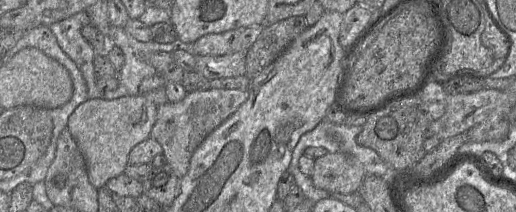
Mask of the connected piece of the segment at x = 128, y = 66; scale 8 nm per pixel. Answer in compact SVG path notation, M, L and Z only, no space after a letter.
M111 25L110 38L114 45L122 50L125 57L123 67L118 72L118 80L119 84L126 88L127 96L138 95L142 80L157 73L156 69L148 63L150 54L158 51L185 50L196 56L192 46L193 43L184 43L179 39L171 43L158 43L153 40L140 42L122 27Z

